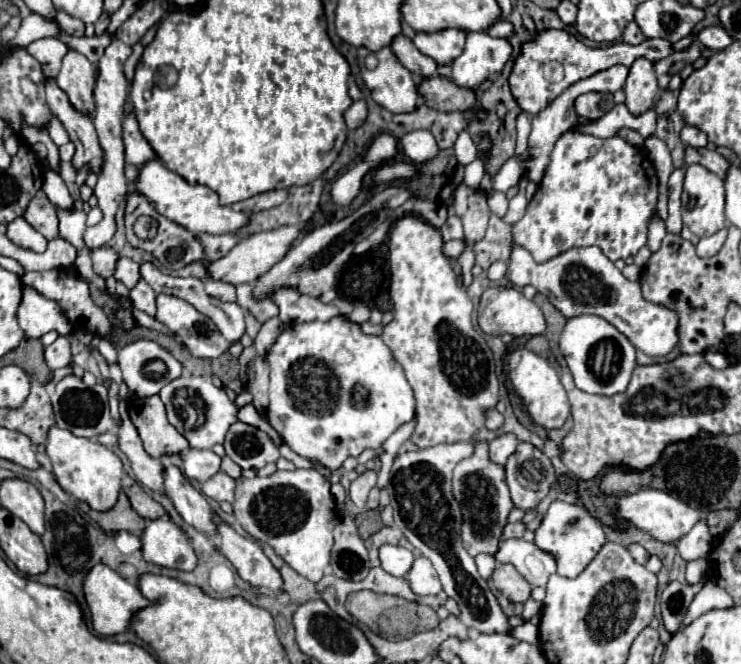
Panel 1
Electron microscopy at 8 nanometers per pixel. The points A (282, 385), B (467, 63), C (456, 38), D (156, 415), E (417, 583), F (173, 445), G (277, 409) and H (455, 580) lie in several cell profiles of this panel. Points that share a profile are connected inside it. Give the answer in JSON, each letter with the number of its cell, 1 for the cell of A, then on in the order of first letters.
{"A":1,"B":2,"C":3,"D":4,"E":5,"F":4,"G":1,"H":6}

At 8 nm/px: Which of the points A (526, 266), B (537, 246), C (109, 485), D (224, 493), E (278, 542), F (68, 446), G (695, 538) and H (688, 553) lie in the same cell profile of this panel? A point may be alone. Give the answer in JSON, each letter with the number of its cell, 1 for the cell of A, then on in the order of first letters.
{"A":1,"B":2,"C":3,"D":4,"E":5,"F":3,"G":6,"H":6}

